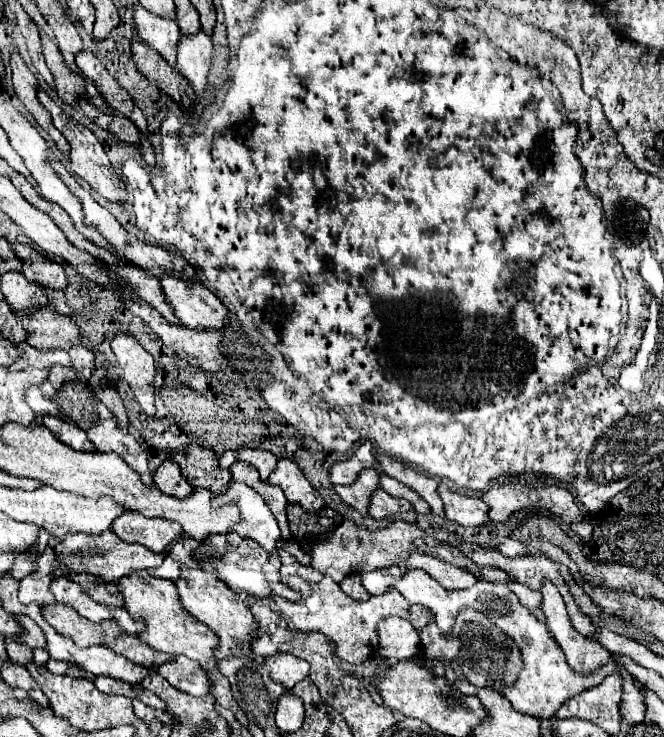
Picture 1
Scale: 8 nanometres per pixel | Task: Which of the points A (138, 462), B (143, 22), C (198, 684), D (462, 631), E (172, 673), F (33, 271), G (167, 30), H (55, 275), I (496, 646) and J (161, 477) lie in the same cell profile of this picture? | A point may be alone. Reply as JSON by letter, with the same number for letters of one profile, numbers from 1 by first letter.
{"A":1,"B":2,"C":3,"D":4,"E":3,"F":5,"G":2,"H":5,"I":4,"J":6}

